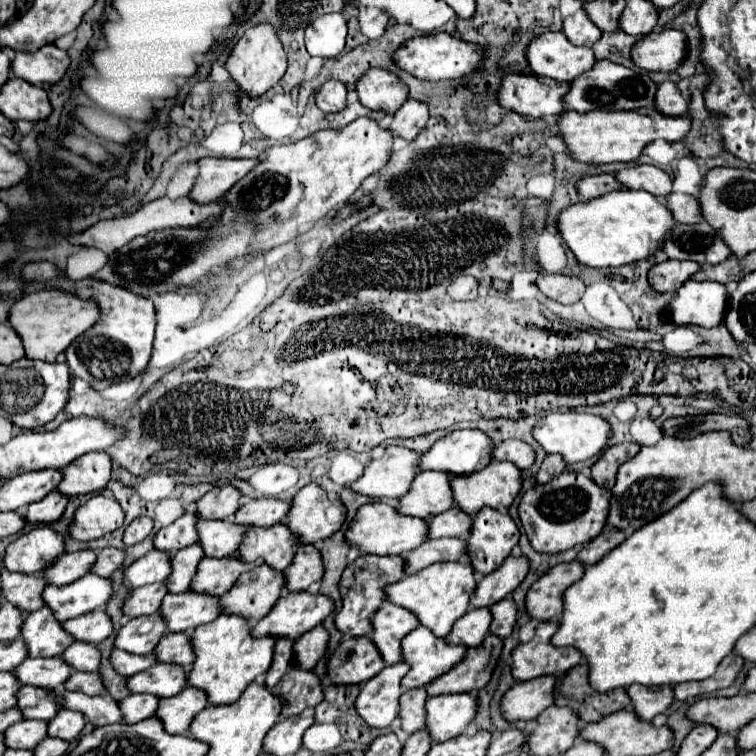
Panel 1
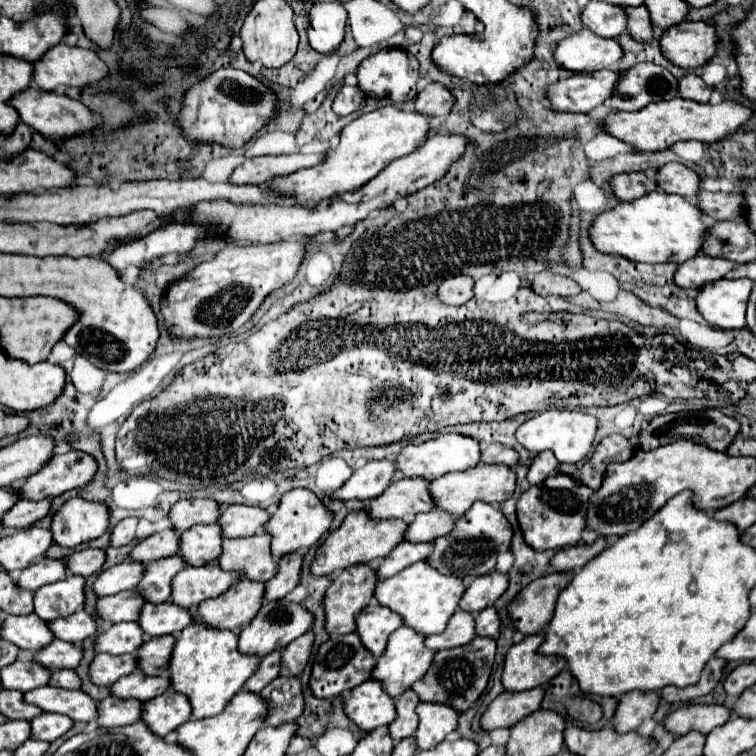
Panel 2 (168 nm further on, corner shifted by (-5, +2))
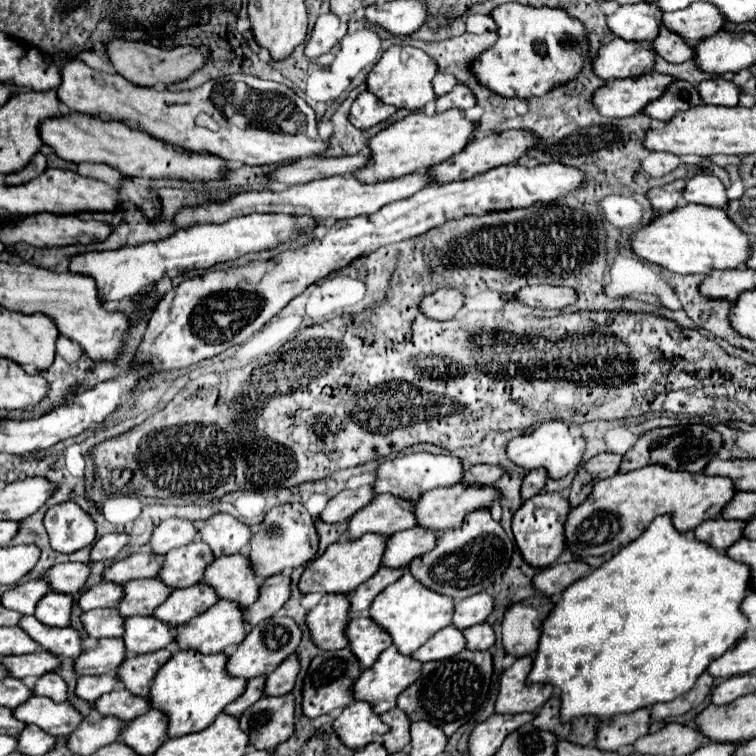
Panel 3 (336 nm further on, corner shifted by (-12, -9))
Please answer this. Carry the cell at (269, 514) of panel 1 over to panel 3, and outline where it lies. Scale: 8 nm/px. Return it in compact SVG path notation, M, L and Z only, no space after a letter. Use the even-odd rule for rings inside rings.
M214 514L198 526L198 536L210 546L214 558L244 552L252 532L246 524L228 514Z

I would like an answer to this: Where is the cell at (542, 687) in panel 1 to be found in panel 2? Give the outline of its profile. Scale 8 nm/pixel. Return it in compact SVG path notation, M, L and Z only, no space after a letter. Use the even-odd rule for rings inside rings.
M545 687L527 689L525 693L501 693L493 703L489 703L487 711L483 713L481 725L483 729L491 731L497 727L513 727L517 721L535 713L541 707L545 695Z

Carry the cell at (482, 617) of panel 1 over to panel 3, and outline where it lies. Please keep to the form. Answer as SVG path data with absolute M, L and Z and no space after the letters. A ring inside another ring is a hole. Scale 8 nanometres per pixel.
M446 626L440 632L436 632L426 644L422 644L412 654L412 658L420 660L420 662L432 662L432 660L452 658L452 656L456 656L462 650L464 650L462 630L458 630L454 626Z

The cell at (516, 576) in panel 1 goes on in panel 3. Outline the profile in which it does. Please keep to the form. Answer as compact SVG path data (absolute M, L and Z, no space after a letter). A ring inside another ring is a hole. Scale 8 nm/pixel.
M480 592L480 594L470 596L454 606L452 624L460 630L466 630L474 624L482 624L490 616L492 608L494 608L494 600L486 592Z

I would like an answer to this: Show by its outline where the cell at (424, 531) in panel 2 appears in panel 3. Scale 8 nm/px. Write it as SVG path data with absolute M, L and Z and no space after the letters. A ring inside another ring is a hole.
M414 526L412 530L396 532L388 538L386 550L382 556L382 566L388 568L404 568L410 564L412 558L430 552L436 544L436 532Z

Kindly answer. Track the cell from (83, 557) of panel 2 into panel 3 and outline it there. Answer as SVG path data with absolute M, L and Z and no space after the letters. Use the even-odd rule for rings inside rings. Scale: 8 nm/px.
M66 562L66 564L54 564L52 570L44 574L42 580L48 582L50 590L64 592L64 594L76 594L88 578L88 566L80 562Z

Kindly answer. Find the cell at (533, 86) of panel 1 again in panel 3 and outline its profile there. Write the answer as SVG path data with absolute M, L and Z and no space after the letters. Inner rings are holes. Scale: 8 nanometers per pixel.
M650 72L638 78L624 80L608 80L604 88L596 90L594 104L598 106L602 116L624 118L642 112L648 102L658 100L664 94L668 84L676 82L674 76Z

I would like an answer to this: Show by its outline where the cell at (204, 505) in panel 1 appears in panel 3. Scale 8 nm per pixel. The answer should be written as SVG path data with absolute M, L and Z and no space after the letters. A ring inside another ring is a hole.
M170 518L152 530L152 536L148 540L148 548L152 550L154 556L162 558L164 552L188 544L190 540L194 540L196 534L198 534L196 524L192 524L190 520Z

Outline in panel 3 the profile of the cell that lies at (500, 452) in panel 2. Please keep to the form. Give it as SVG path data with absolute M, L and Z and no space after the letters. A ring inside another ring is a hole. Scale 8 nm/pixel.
M476 464L472 468L468 468L462 476L460 482L464 484L474 484L474 486L492 486L500 476L504 474L504 470L500 466L488 466L488 464Z

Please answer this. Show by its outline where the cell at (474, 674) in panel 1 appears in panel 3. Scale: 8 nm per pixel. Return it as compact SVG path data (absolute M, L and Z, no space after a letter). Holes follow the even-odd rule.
M464 650L446 660L426 662L422 664L420 678L400 694L400 700L396 700L396 708L400 706L400 710L406 712L406 716L412 722L428 720L430 724L440 726L446 736L450 736L462 724L466 724L474 716L474 712L482 706L490 688L490 676L492 676L490 652Z

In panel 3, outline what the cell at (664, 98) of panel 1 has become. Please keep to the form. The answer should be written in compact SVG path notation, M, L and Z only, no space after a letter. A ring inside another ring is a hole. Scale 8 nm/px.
M712 78L700 82L698 92L704 104L714 104L714 106L738 106L738 98L742 94L734 82L724 78Z

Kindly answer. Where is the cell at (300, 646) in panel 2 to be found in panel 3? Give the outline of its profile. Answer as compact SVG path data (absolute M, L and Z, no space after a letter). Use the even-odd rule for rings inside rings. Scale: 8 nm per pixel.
M296 654L288 656L288 660L284 660L284 664L280 664L276 668L276 672L266 676L264 696L284 696L284 694L288 694L294 688L298 670L300 670L298 656Z

